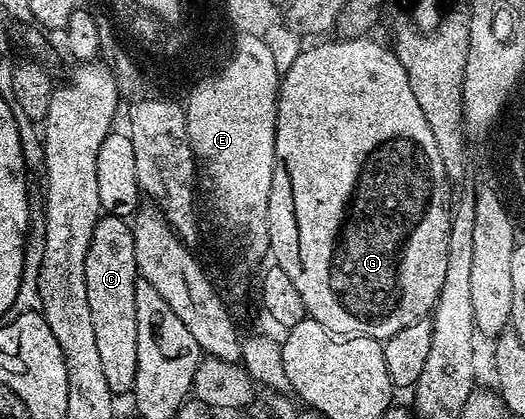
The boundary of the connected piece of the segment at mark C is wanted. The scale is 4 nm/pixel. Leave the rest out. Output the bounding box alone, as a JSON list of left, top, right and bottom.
[86,214,138,395]

